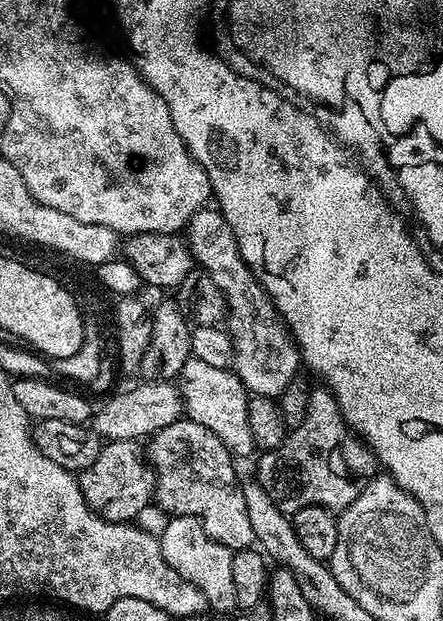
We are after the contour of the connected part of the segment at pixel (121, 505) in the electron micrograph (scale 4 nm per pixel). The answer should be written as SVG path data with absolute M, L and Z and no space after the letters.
M134 440L107 441L98 458L94 458L94 466L79 473L78 479L84 501L93 514L115 524L135 521L137 514L154 500L156 473L142 455L141 445Z

